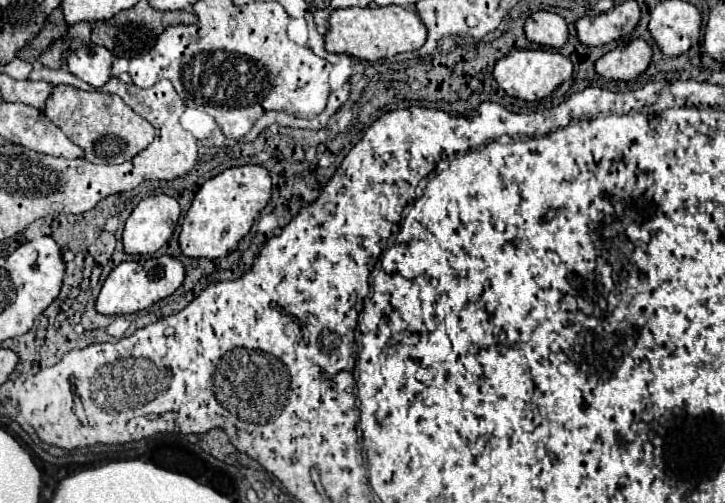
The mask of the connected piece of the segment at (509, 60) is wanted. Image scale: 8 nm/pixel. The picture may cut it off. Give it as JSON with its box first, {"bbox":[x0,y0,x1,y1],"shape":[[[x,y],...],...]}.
{"bbox":[492,48,574,100],"shape":[[[516,48],[508,56],[504,56],[496,62],[492,74],[494,74],[498,86],[504,88],[504,92],[508,96],[522,98],[522,100],[542,100],[542,98],[550,96],[562,82],[566,82],[572,76],[572,70],[574,70],[572,62],[558,52]]]}

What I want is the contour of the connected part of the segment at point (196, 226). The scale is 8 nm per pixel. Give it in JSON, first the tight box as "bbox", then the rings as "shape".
{"bbox":[180,164,270,258],"shape":[[[260,164],[236,166],[206,180],[192,200],[184,216],[180,232],[180,248],[192,258],[222,258],[238,246],[242,236],[250,230],[254,218],[270,200],[270,174]]]}

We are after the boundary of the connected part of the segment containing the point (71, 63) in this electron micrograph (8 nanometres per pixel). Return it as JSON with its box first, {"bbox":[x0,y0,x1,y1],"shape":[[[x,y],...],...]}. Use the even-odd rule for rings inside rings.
{"bbox":[68,44,114,88],"shape":[[[88,44],[68,54],[68,70],[90,86],[100,88],[110,80],[112,60],[114,56],[110,50],[96,44]]]}

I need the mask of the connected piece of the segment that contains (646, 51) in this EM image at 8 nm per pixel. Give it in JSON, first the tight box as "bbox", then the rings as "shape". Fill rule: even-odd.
{"bbox":[596,38,652,80],"shape":[[[634,38],[606,52],[596,62],[596,72],[608,80],[632,80],[640,76],[652,60],[652,48],[646,40]]]}

